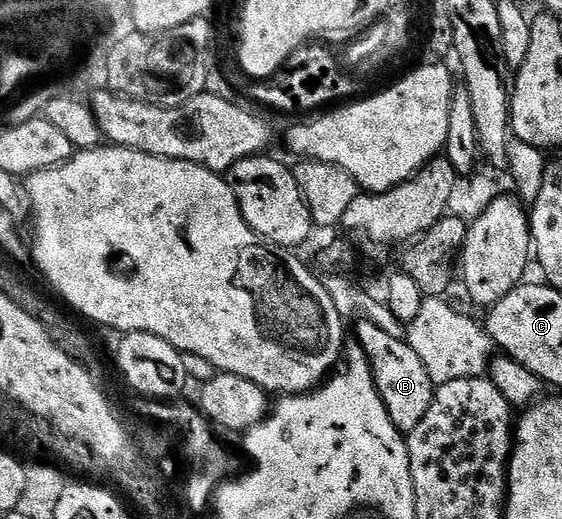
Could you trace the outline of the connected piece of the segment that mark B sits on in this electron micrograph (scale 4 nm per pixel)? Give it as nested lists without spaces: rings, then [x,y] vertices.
[[[360,321],[355,327],[357,345],[365,352],[371,365],[371,375],[379,389],[381,400],[389,412],[389,420],[397,429],[409,432],[421,424],[425,412],[429,412],[429,404],[433,400],[437,386],[431,381],[429,372],[425,370],[422,360],[414,352],[407,340],[394,338],[389,333],[371,322]]]

